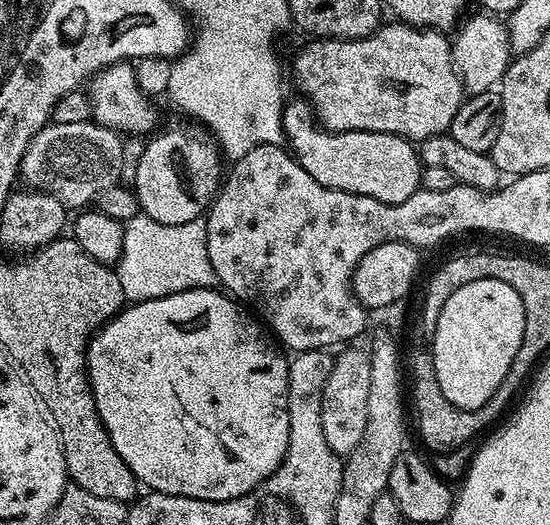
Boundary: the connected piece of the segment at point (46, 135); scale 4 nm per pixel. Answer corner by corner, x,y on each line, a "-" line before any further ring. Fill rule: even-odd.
92,119
83,123
44,125
33,136
23,155
20,180
25,180
24,184
30,189
55,195
70,210
80,210
106,188
118,184
121,176
120,160
123,158
122,142
122,134

